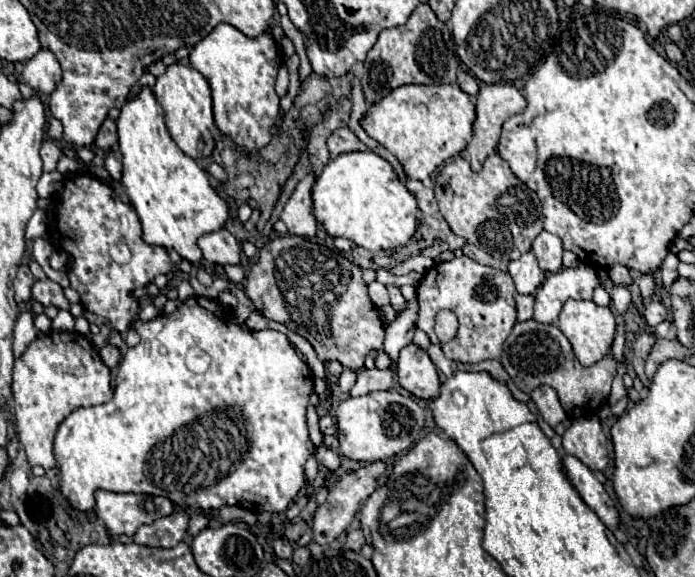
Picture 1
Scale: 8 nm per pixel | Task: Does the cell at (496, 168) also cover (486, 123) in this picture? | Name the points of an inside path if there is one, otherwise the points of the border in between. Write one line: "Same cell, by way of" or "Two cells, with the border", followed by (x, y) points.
Two cells, with the border (464, 155), (470, 162), (470, 167), (475, 172), (480, 172), (482, 170), (483, 164), (485, 163), (485, 160), (491, 154), (496, 153)

